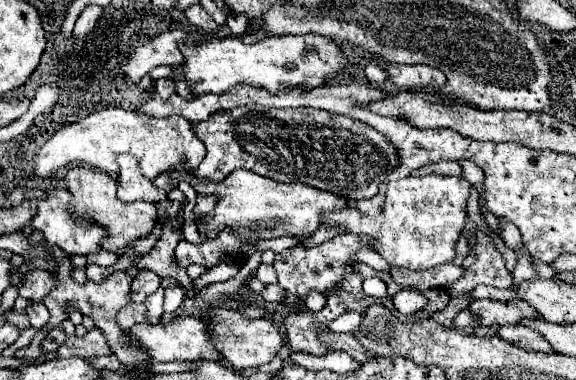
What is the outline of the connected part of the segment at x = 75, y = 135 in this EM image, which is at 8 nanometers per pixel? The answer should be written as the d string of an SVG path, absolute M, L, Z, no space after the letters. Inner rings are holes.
M108 108L74 124L62 126L56 134L52 134L52 138L34 156L34 174L38 178L50 178L56 170L74 162L82 162L84 166L96 168L104 174L118 174L116 158L120 154L134 156L144 176L154 180L162 172L196 170L206 156L206 148L204 142L192 132L192 124L180 116L152 118L122 108ZM182 156L188 158L186 166L182 166Z

